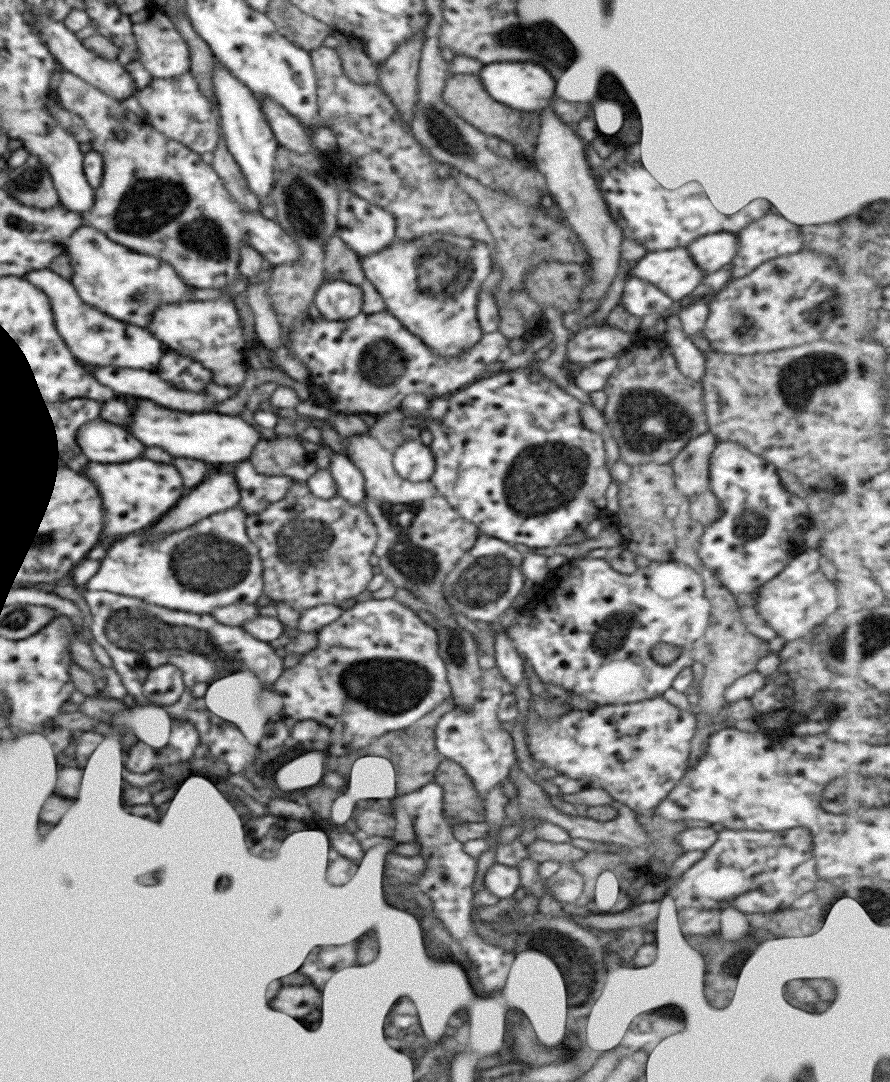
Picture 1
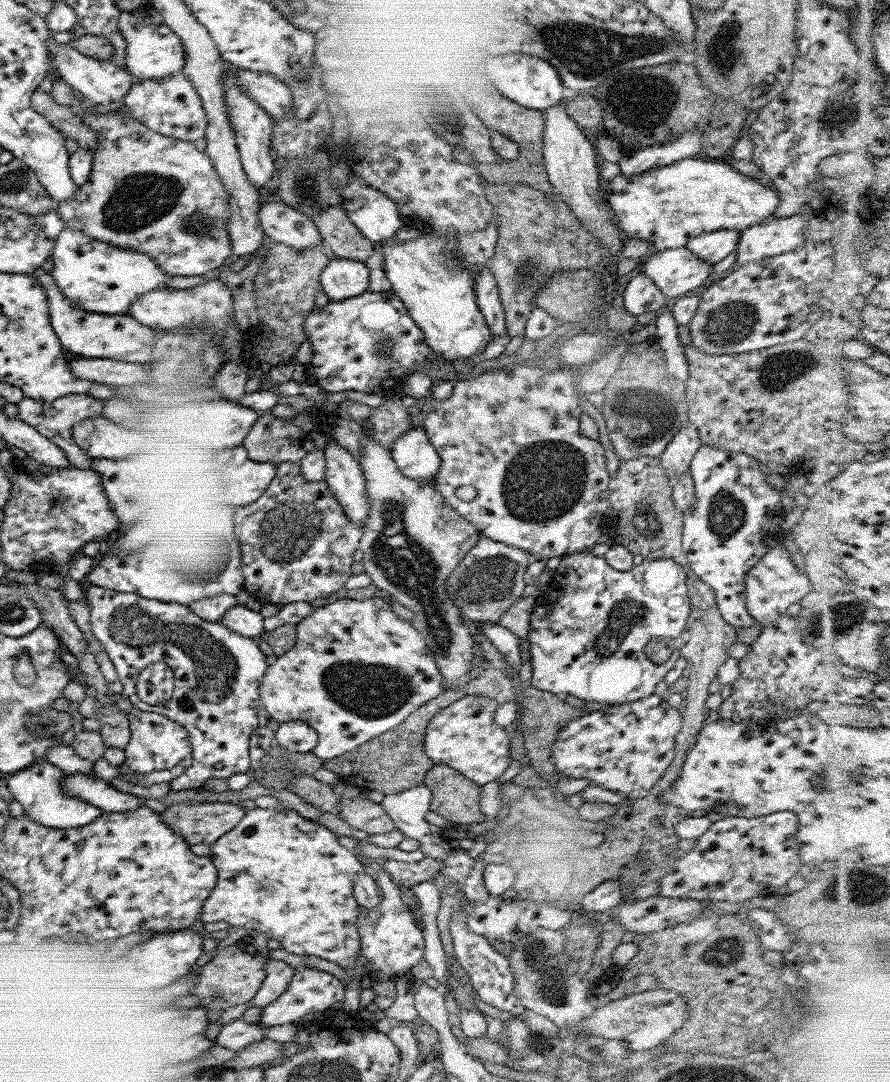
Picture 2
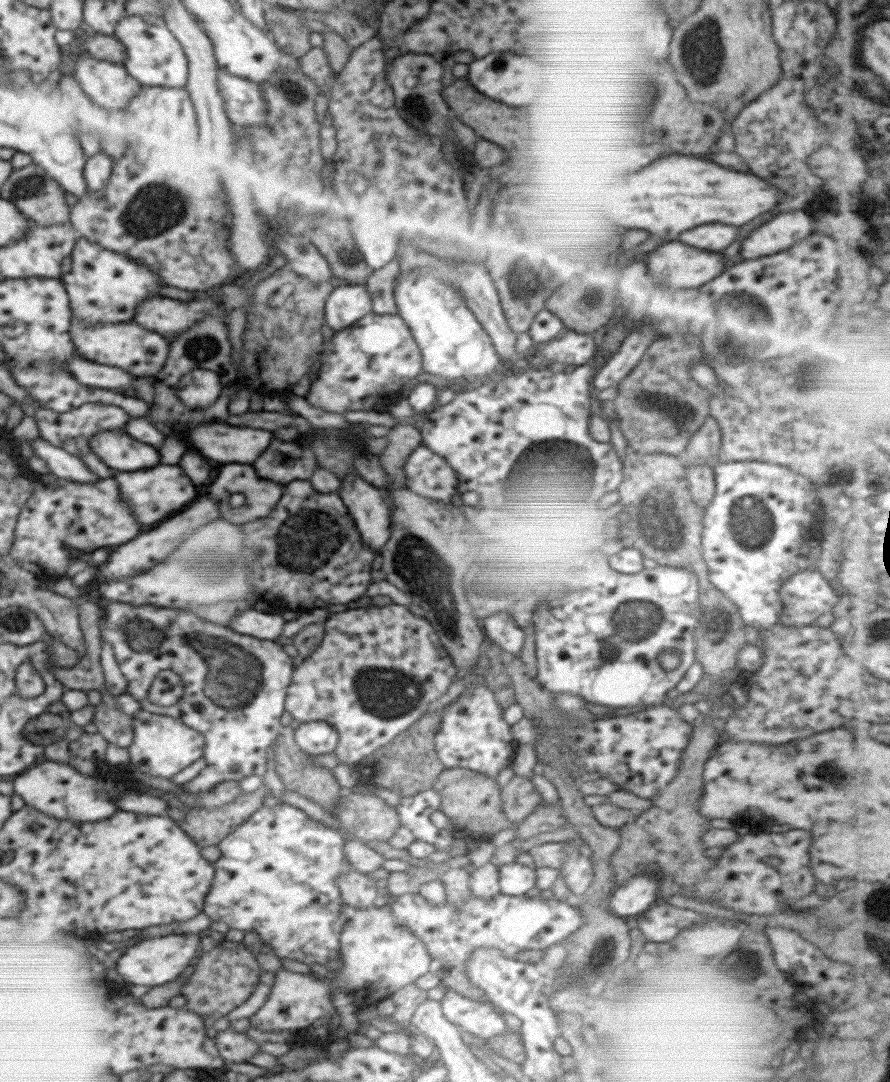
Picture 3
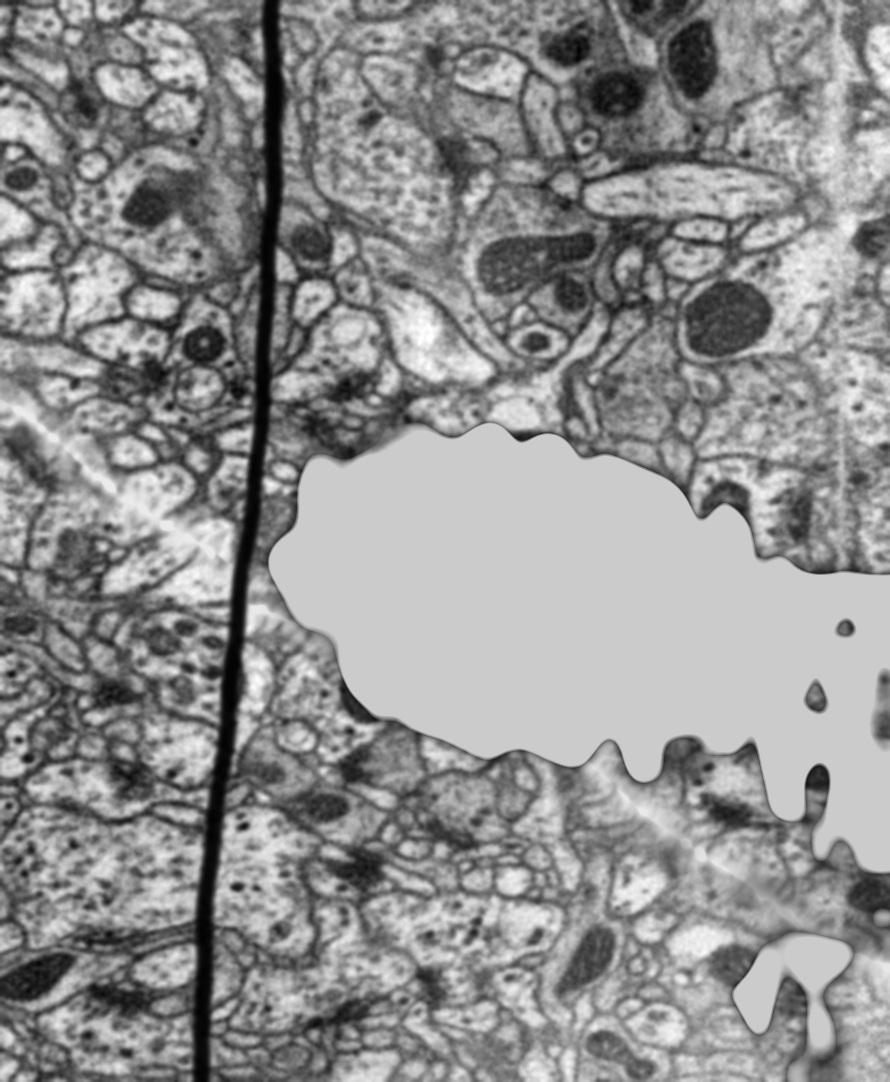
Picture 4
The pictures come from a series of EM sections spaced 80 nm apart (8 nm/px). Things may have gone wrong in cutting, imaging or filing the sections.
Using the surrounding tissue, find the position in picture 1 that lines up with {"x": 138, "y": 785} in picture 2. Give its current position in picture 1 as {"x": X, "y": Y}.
{"x": 141, "y": 784}

